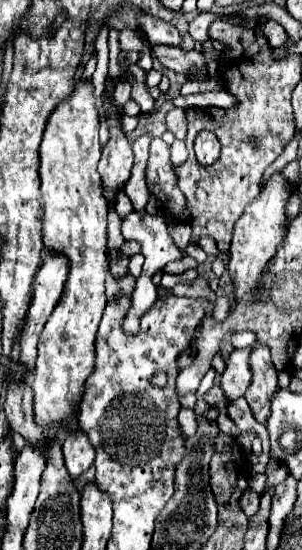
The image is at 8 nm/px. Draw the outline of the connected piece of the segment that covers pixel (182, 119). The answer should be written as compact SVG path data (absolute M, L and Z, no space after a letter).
M174 107L166 115L166 125L168 125L168 131L172 131L176 139L184 139L186 137L186 109Z

